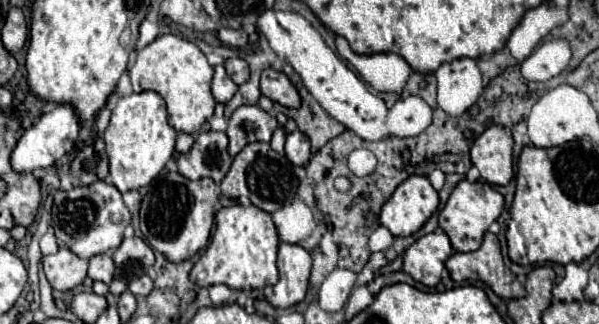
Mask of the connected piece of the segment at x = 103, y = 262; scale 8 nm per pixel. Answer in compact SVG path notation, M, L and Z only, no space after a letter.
M111 252L97 254L89 260L89 274L87 276L91 280L101 280L101 282L109 284L113 280L113 272L115 272L115 266L113 266Z

